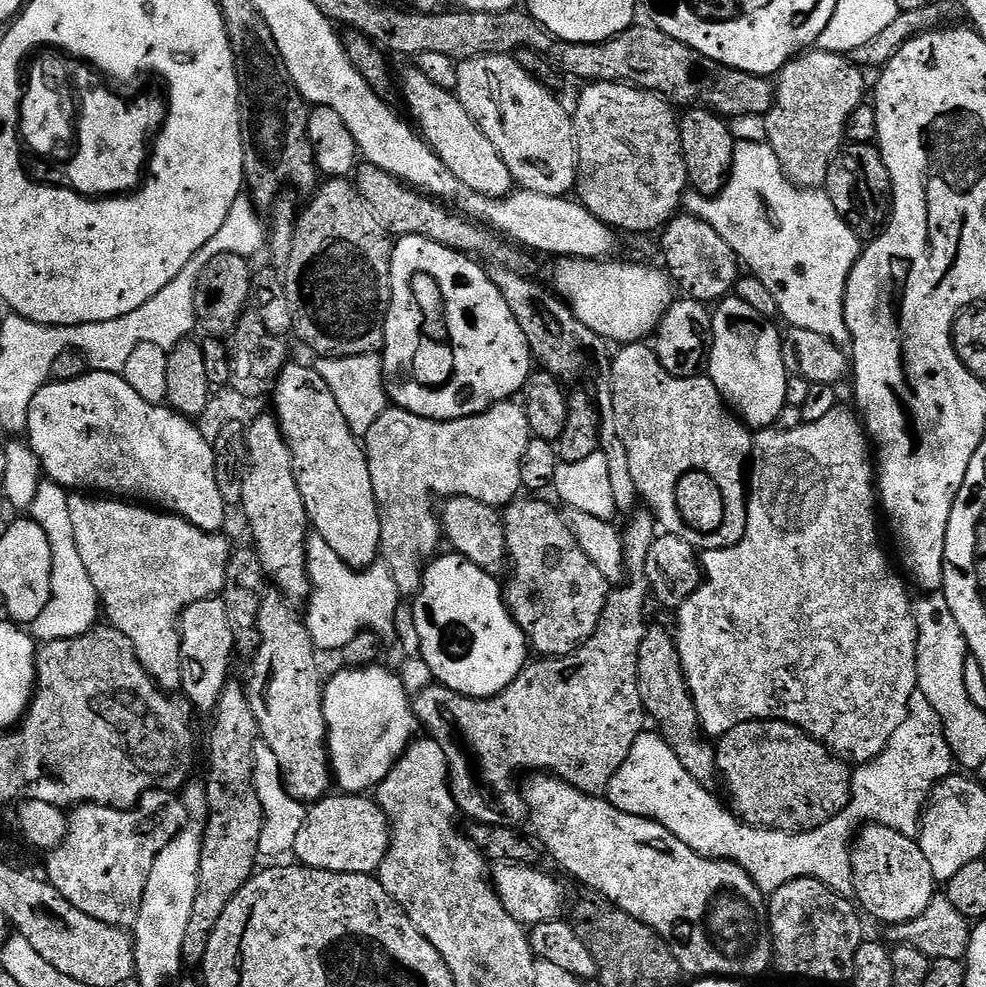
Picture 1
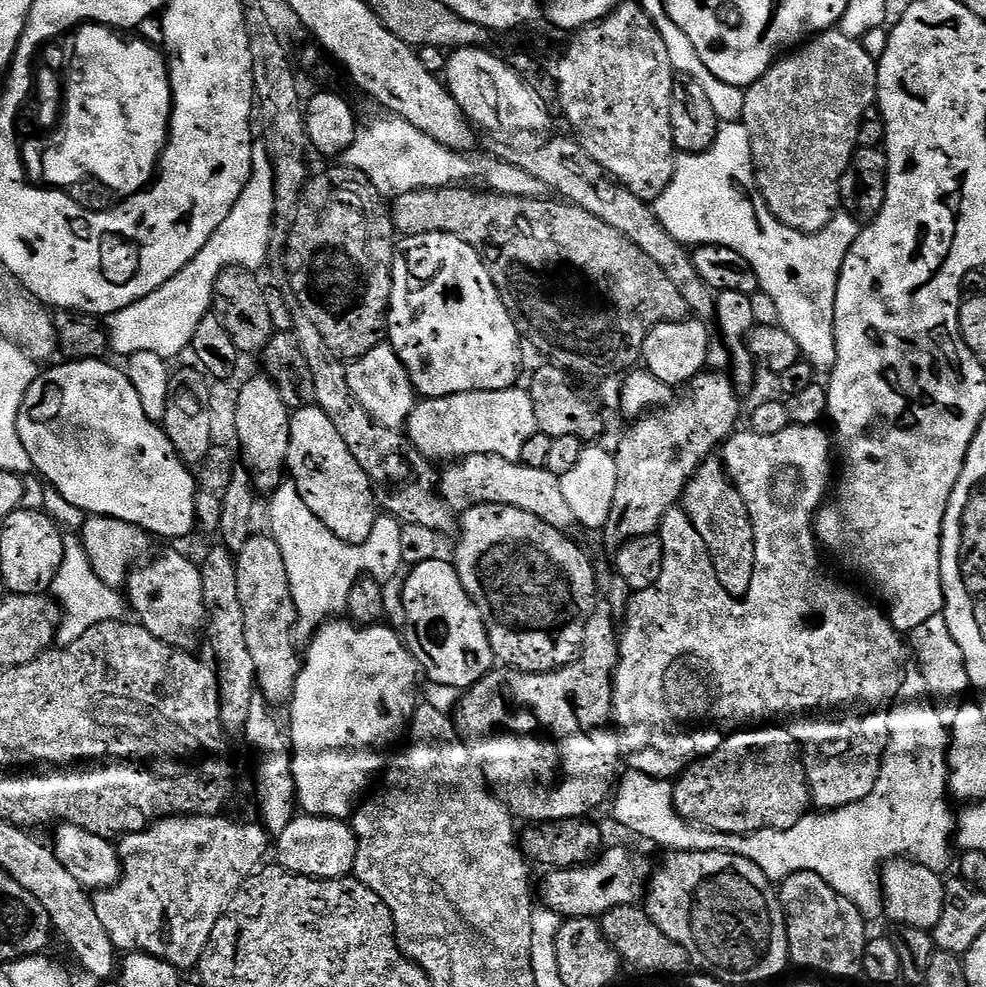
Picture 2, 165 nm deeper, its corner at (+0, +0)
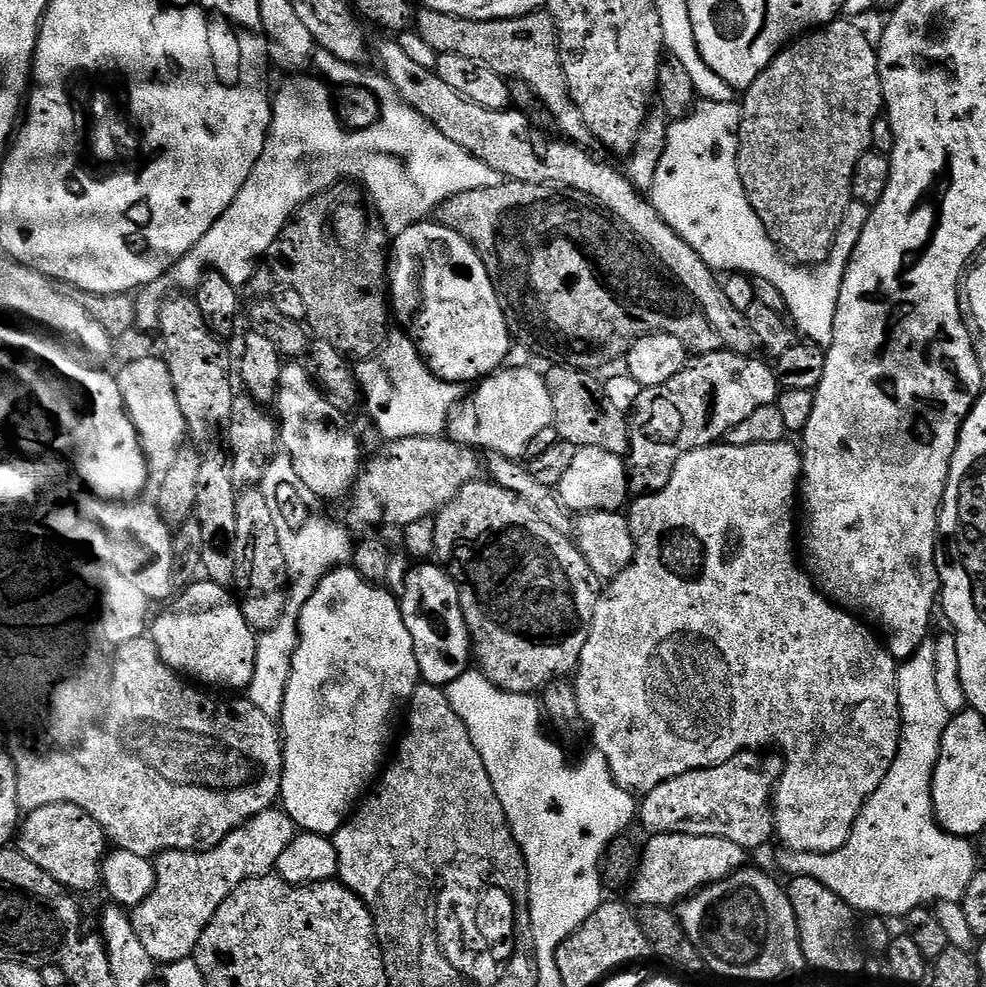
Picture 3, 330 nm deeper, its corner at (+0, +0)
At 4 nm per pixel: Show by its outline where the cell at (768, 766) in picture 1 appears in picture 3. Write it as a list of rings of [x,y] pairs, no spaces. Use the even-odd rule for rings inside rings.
[[[755,751],[743,752],[736,756],[730,762],[719,764],[717,768],[703,768],[697,772],[688,772],[685,776],[674,778],[670,782],[666,782],[662,786],[658,786],[652,792],[647,793],[643,797],[642,803],[638,808],[639,823],[644,823],[649,833],[663,834],[666,832],[677,832],[678,834],[686,834],[687,836],[713,836],[714,838],[728,838],[730,842],[738,842],[738,846],[742,846],[746,850],[752,848],[760,848],[768,839],[774,836],[774,793],[778,785],[778,781],[782,775],[782,760],[779,755],[764,756],[768,754],[757,754]]]

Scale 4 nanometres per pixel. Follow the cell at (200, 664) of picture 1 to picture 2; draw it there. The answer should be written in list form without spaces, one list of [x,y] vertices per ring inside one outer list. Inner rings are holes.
[[[168,552],[165,556],[158,557],[157,560],[151,560],[141,563],[129,575],[126,585],[127,603],[130,605],[131,611],[132,608],[136,611],[135,619],[146,630],[150,630],[150,634],[154,634],[154,638],[158,638],[175,648],[195,649],[195,644],[202,640],[202,633],[205,631],[208,618],[206,602],[202,598],[200,569],[195,563],[191,564],[180,552]]]

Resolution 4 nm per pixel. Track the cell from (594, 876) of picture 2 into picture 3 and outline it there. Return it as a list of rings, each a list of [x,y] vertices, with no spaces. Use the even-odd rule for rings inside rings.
[[[677,832],[652,834],[647,838],[648,845],[642,848],[640,869],[626,892],[627,899],[640,908],[675,909],[688,897],[735,875],[749,863],[746,849],[728,838],[687,836]]]

